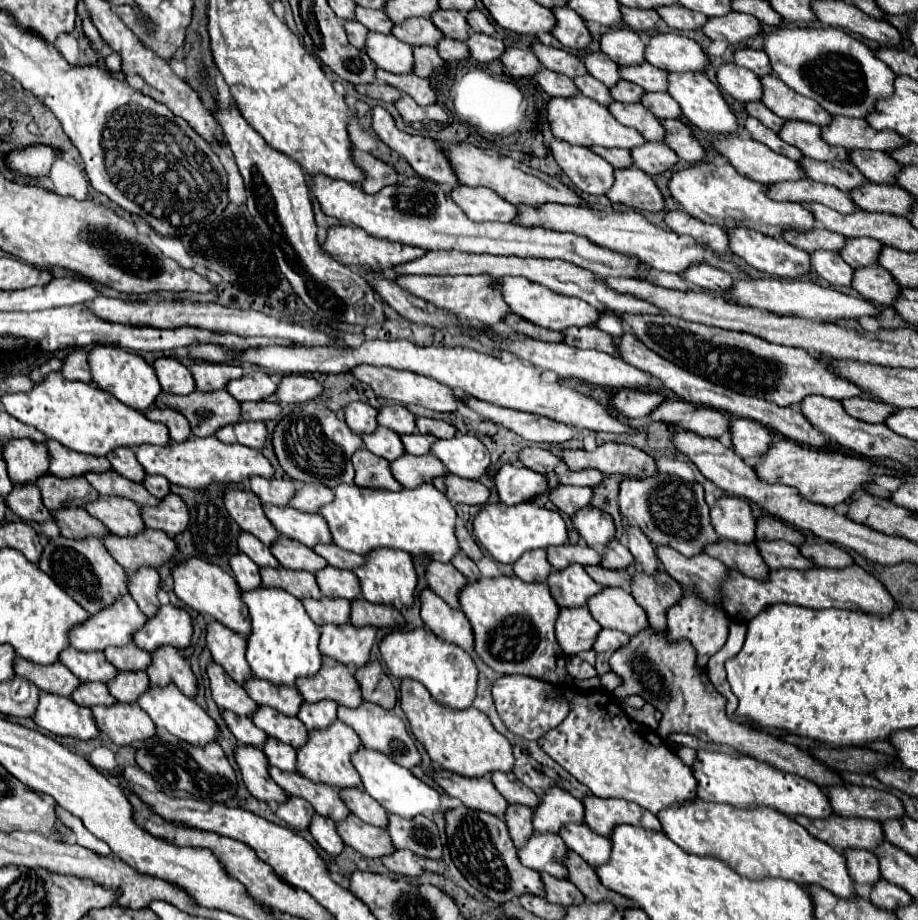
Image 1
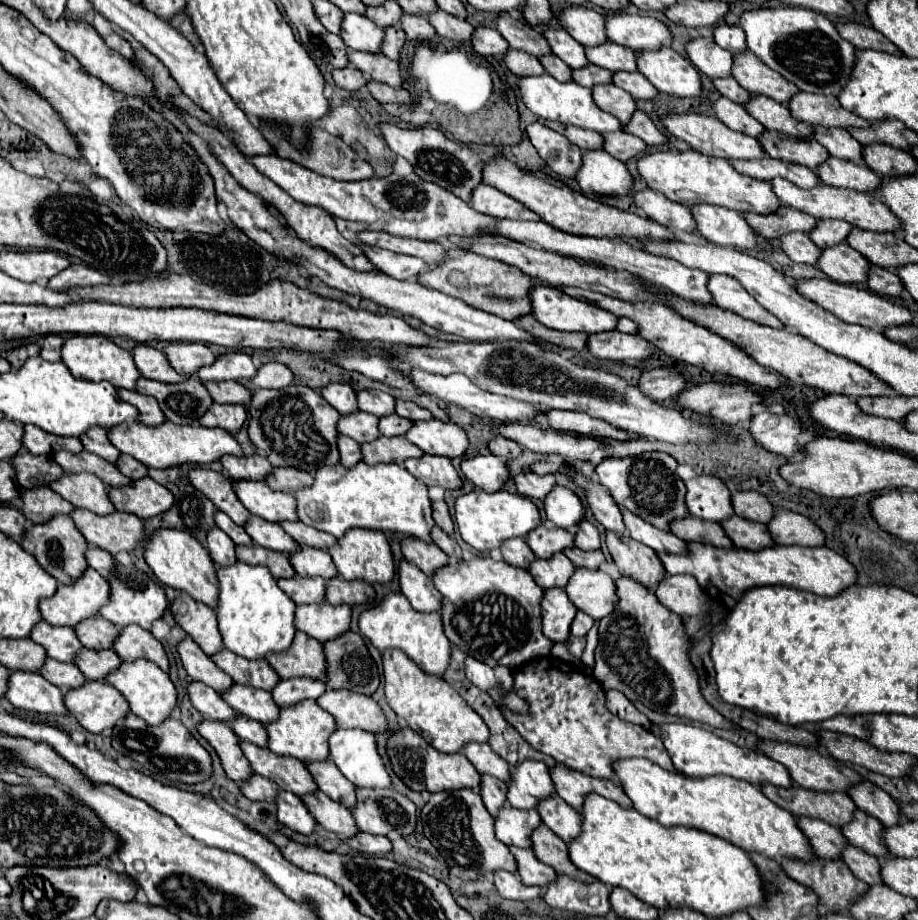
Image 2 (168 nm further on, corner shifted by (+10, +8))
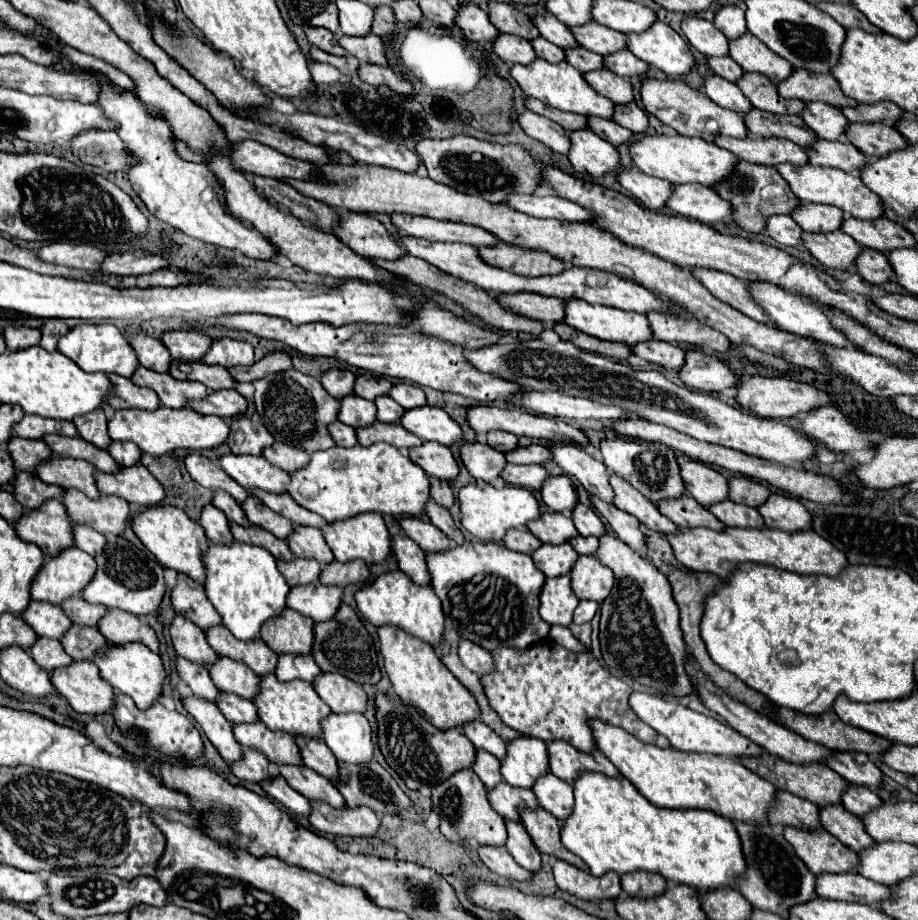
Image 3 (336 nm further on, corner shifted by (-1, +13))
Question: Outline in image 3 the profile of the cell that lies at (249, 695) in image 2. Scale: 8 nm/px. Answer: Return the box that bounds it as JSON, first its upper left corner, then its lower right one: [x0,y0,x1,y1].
[208,657,260,701]

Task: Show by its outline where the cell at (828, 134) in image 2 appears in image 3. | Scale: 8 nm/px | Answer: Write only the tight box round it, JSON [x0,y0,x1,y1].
[802,103,848,141]

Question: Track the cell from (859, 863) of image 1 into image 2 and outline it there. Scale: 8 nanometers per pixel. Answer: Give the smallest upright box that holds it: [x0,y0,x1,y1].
[797,818,845,860]

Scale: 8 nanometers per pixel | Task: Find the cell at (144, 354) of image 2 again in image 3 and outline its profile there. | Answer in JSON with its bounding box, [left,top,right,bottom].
[132,335,170,373]

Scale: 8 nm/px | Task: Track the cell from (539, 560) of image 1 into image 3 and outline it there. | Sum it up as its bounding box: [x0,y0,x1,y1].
[504,529,542,555]

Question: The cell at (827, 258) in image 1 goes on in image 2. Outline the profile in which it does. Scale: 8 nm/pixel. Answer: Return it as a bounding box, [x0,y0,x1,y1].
[777,232,819,264]

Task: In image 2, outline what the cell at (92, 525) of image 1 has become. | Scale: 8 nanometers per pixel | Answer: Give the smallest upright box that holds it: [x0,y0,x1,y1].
[19,486,73,524]

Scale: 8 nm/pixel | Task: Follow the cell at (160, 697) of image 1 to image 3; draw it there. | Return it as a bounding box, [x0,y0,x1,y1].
[94,643,166,711]

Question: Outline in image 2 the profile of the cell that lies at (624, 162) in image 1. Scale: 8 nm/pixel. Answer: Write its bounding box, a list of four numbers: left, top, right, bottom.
[543,122,603,150]

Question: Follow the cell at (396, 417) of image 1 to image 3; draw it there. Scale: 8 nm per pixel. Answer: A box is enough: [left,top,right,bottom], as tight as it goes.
[356,375,394,401]

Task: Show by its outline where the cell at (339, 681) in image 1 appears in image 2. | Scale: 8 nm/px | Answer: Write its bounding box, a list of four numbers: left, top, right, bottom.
[265,630,325,680]

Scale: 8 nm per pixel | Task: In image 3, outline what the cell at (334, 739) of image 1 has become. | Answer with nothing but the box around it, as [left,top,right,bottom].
[254,673,332,737]

